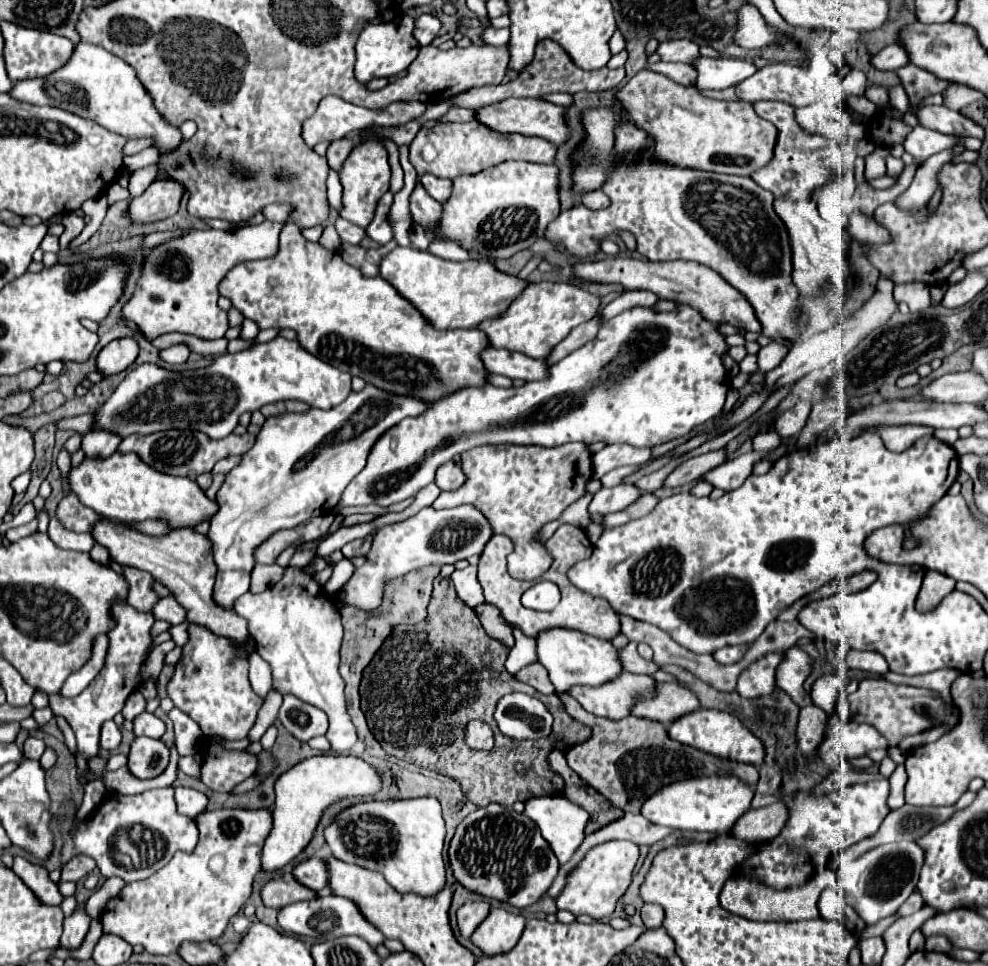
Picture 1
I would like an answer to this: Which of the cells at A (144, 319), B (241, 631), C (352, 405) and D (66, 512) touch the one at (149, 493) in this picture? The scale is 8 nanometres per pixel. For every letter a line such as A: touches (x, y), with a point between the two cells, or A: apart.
A: apart
B: touches (118, 520)
C: touches (216, 509)
D: touches (86, 506)

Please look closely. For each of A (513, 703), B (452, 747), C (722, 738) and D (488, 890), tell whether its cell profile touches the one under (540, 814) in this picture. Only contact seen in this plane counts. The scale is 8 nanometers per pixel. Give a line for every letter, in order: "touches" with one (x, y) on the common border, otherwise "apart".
A: apart
B: touches (543, 796)
C: apart
D: touches (543, 837)

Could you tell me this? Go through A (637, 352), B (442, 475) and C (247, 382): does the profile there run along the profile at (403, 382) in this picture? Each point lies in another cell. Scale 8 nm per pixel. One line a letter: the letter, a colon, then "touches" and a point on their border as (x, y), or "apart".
A: touches (459, 389)
B: apart
C: touches (322, 359)

